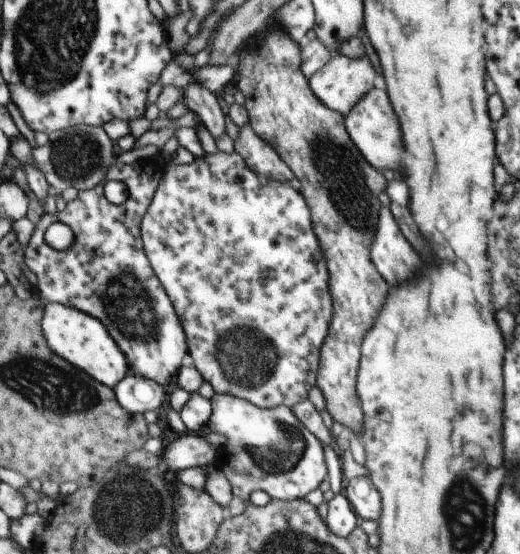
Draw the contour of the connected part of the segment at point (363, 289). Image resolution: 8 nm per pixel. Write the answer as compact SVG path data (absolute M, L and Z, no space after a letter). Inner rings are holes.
M273 20L269 21L269 25L260 32L261 37L259 39L255 39L254 35L251 38L247 39L245 43L247 47L239 53L238 63L239 63L239 71L237 71L237 75L235 75L235 79L237 79L237 87L238 90L243 93L243 97L245 97L244 106L247 109L247 113L249 115L248 123L251 125L251 129L261 137L265 143L269 143L273 149L277 152L277 155L285 161L285 165L292 170L295 174L295 177L301 181L301 189L300 193L303 195L305 199L305 203L309 205L310 213L311 213L311 223L313 223L315 237L317 237L317 241L319 241L319 245L321 245L321 251L323 253L323 257L325 257L325 261L327 261L327 269L329 271L329 285L330 285L330 293L333 299L333 319L331 320L331 325L329 325L329 333L327 333L327 337L325 337L325 343L321 345L321 359L319 364L319 369L317 369L317 386L321 390L323 397L326 401L326 409L331 415L334 421L341 423L345 426L349 431L355 433L357 436L363 433L363 422L364 422L364 413L361 407L361 400L359 399L356 383L358 378L358 371L361 361L361 344L363 343L363 339L365 339L365 335L369 333L369 329L375 325L375 321L377 321L377 317L379 317L379 312L383 309L383 305L385 305L385 299L387 299L387 294L389 293L390 286L383 279L383 276L377 271L375 264L371 261L371 245L373 245L373 241L375 241L375 233L377 233L377 221L379 221L379 211L381 211L381 205L379 205L379 195L385 191L385 177L377 171L377 169L373 169L367 161L365 161L365 157L361 155L357 146L353 143L353 140L350 138L350 135L347 133L347 128L345 127L344 115L341 113L337 113L337 111L333 111L329 109L326 105L323 105L315 94L313 93L310 87L310 80L305 77L303 71L301 71L301 58L300 58L300 48L301 46L298 43L295 43L285 33L281 31L281 28L277 26Z

